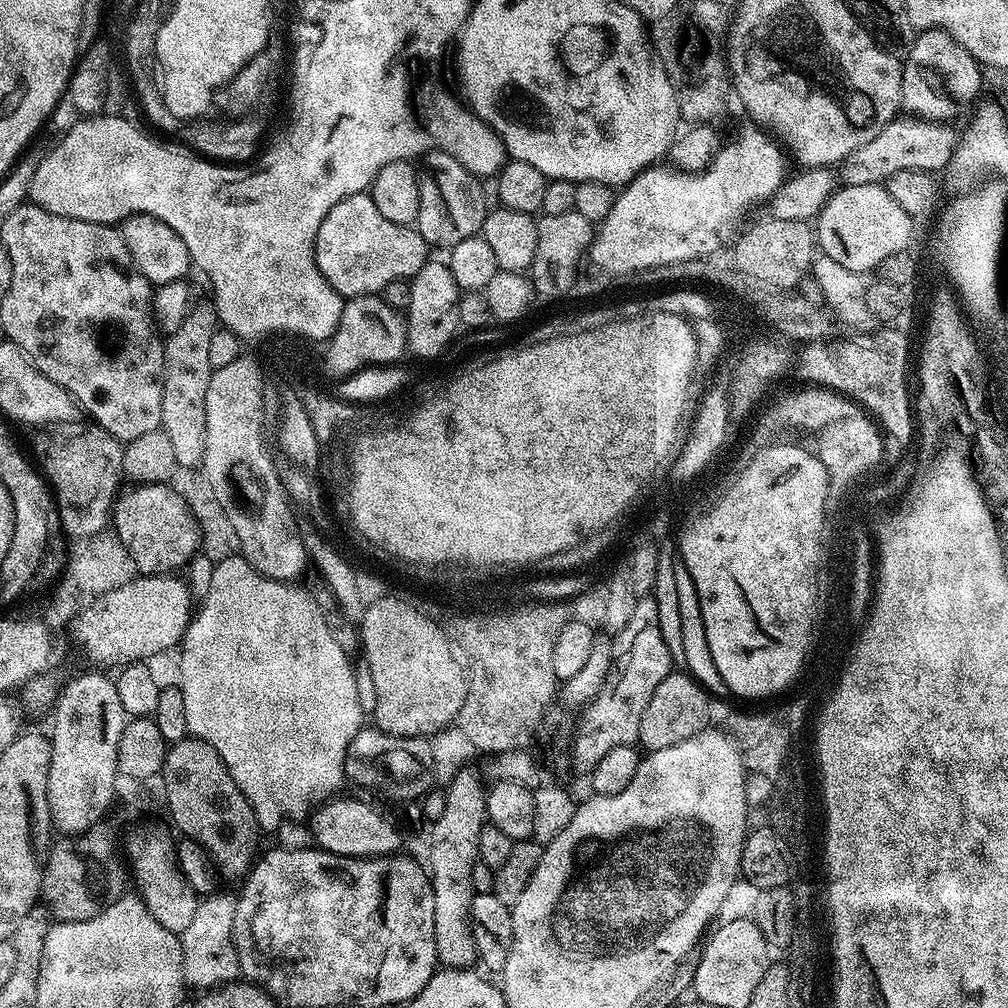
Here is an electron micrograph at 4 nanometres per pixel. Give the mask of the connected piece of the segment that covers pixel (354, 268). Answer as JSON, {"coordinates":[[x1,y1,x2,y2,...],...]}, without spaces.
{"coordinates":[[368,192,342,198,318,226,316,266,339,296,374,296,391,284,411,281,430,259,430,246,412,226,389,222]]}

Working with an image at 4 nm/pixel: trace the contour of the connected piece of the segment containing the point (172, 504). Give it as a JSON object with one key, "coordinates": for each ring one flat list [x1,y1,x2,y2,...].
{"coordinates":[[140,482,132,487,136,488,130,489,129,492,121,491,116,496,111,509,110,524,114,529,115,536,120,540,122,546,129,551,130,557,136,563,137,573,146,576,162,576,183,569,188,561,197,555,202,548,200,527,196,524,187,502,168,484,145,484]]}

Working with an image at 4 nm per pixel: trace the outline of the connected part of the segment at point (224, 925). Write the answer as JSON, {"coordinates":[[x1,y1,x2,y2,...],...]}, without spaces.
{"coordinates":[[212,894,201,899,196,905,193,921,180,934,184,981,191,989,210,990,222,983,235,983,241,977,237,948,233,940,235,899,220,895]]}

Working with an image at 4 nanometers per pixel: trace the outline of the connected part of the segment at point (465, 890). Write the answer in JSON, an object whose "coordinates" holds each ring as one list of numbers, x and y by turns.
{"coordinates":[[463,766,447,781,448,788,443,789,446,807,442,810,442,818,431,821,432,833,428,836,428,860,426,868,430,873,434,890,434,942,436,943,436,959,444,966,472,966,477,963,474,934,470,922,470,906,473,890,470,874,474,874,474,866,479,861,478,834,482,834,482,826,488,820,488,794,486,783,480,772,471,766]]}

